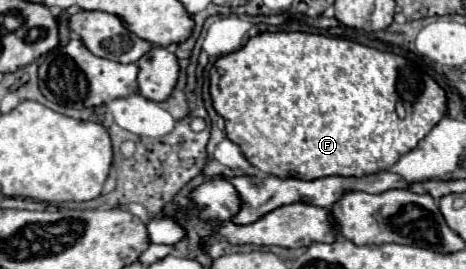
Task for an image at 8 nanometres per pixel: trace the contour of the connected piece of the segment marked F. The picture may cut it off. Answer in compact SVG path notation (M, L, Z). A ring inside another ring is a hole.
M302 31L296 32L263 32L250 37L248 43L230 53L224 55L216 61L216 69L220 73L218 79L212 79L210 85L210 95L212 95L212 105L214 109L224 117L226 121L226 135L230 141L234 141L244 157L258 167L264 173L270 173L274 177L280 179L288 179L288 177L298 177L298 179L320 179L320 177L330 177L330 175L342 175L342 177L362 177L362 175L370 175L370 173L380 173L390 169L404 153L408 153L410 149L414 149L418 145L418 141L446 115L446 95L444 91L440 91L440 87L430 79L430 75L416 71L404 57L394 55L394 53L386 53L386 51L378 51L360 43L354 43L348 39L342 39L338 36L320 35L320 33L307 33ZM396 69L400 69L400 79L398 79L398 99L404 101L406 107L406 117L398 117L394 105L396 105L396 97L392 93L392 81L396 81Z

